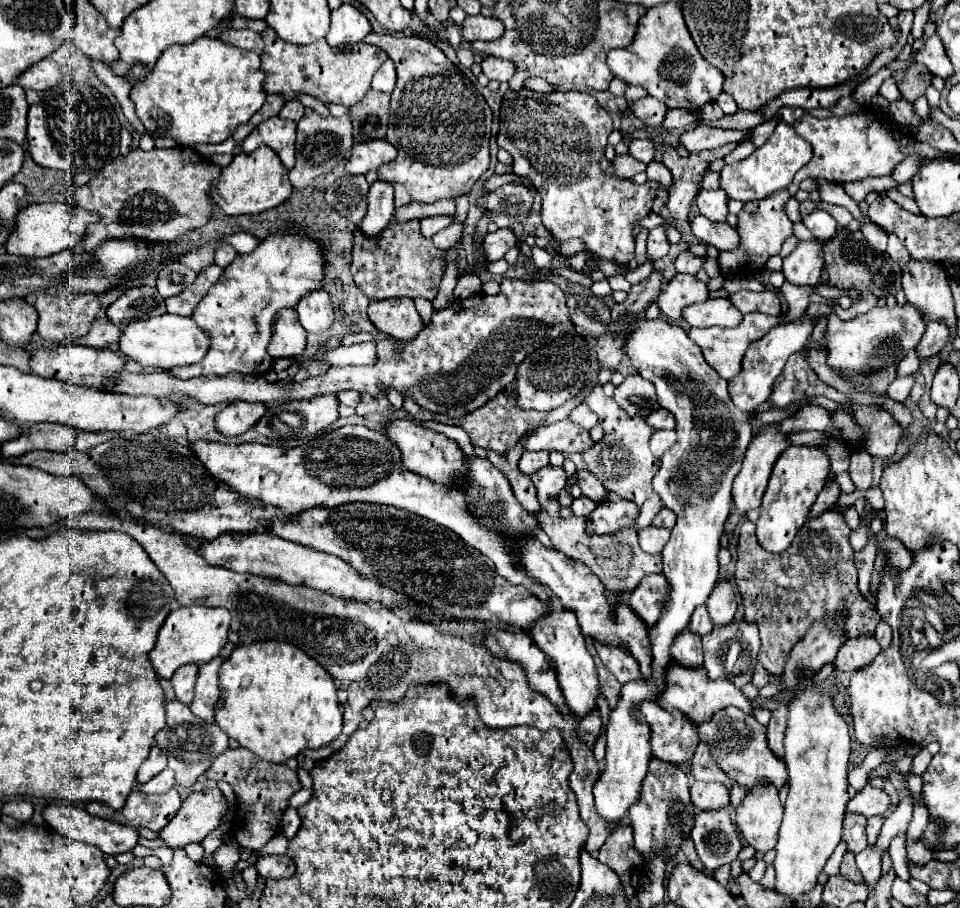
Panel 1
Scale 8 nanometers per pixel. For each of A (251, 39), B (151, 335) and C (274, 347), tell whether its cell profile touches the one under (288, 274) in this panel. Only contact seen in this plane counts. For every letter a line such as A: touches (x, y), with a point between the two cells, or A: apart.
A: apart
B: touches (206, 349)
C: touches (271, 331)

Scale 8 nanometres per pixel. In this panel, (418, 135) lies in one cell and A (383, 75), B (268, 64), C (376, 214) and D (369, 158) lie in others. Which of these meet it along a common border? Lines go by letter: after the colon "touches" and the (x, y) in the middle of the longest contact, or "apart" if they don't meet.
A: touches (396, 74)
B: touches (377, 47)
C: touches (391, 187)
D: touches (397, 153)

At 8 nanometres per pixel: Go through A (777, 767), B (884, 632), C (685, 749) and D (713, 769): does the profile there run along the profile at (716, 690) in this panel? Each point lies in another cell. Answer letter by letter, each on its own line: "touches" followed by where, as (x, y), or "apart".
A: touches (722, 709)
B: apart
C: touches (678, 710)
D: apart

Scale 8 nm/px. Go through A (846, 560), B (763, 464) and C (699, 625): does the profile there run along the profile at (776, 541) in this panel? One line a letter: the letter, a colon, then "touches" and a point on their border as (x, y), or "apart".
A: touches (785, 548)
B: touches (770, 475)
C: apart

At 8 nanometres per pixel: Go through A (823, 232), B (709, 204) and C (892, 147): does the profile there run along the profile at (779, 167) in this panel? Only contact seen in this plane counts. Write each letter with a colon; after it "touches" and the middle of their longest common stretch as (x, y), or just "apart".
A: apart
B: touches (725, 192)
C: touches (810, 150)

